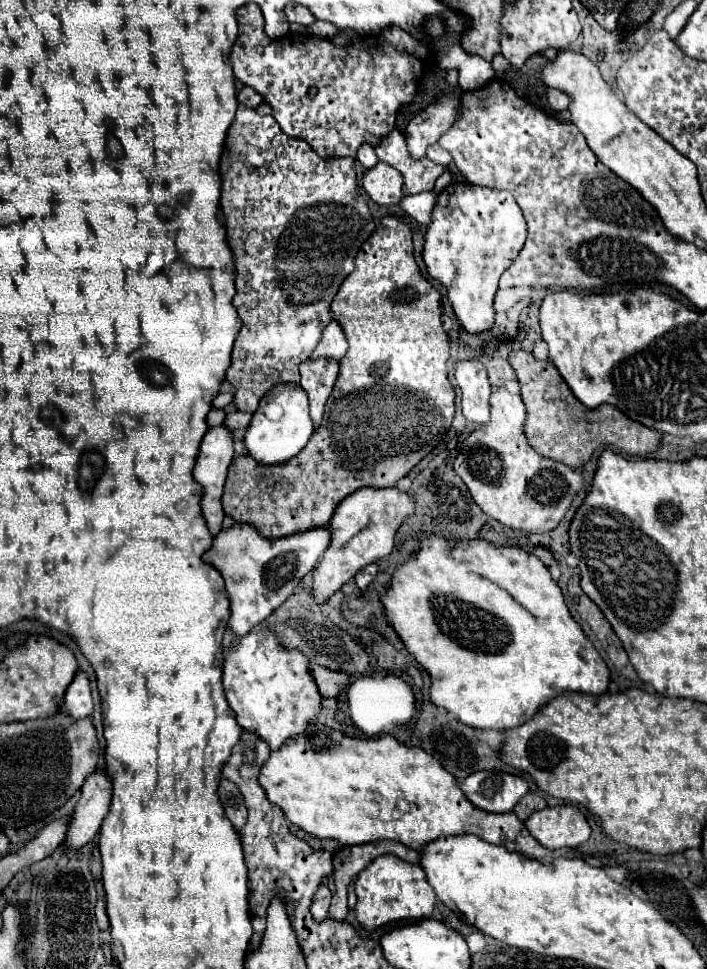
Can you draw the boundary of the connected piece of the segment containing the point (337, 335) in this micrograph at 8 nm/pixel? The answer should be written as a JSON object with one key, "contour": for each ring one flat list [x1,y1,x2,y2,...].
{"contour":[[333,318,327,328,323,330,321,342,317,344,313,356,333,356,333,358,343,358,347,352,347,338,343,332,343,326]]}

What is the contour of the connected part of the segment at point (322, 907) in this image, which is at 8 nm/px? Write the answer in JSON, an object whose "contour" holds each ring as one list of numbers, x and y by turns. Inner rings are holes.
{"contour":[[321,884,315,898,313,898,313,906,311,906,313,918,323,922,327,918,327,914,329,914,329,906,331,906,331,892,329,892,329,888,325,884]]}

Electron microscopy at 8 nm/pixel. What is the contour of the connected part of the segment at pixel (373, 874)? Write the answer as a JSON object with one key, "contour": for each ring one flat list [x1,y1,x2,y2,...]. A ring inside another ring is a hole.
{"contour":[[383,854,375,858,359,874,355,882,355,892,357,892,357,906,355,906,357,920,369,932,395,920,429,918,437,902,437,896,429,886,423,868,419,864,409,864,393,854]]}

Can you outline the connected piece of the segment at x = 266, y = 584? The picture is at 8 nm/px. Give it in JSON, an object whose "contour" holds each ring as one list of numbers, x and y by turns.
{"contour":[[241,522,221,530,205,552,205,560,211,562,225,580,225,588,231,598,229,628,235,634,245,634,263,622,293,594,295,586,317,568,331,540,333,534,329,526,315,526,283,538,265,538,255,526]]}

